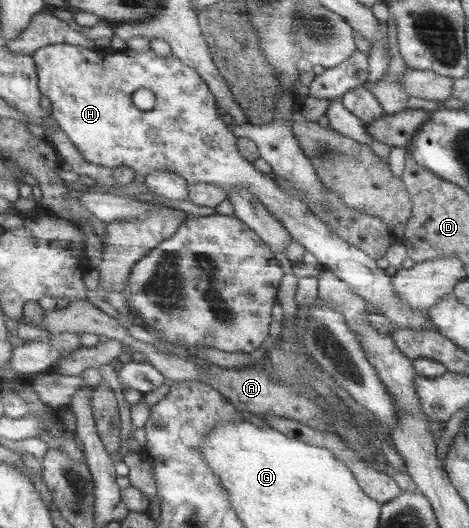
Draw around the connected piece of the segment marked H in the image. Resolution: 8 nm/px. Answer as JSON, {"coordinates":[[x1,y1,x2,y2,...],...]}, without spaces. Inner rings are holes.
{"coordinates":[[58,43,40,48,33,56,38,66,41,91,53,102,51,108,53,117,89,162,112,169,125,165,132,168,136,174,145,177,157,172,174,172,186,178,189,185,200,182,215,184,225,188,228,194,234,188,250,190,321,265,328,266,362,299,372,303,374,308,380,311,380,315,388,318,395,328,418,330,428,323,433,324,429,318,425,319,420,311,408,309,397,298,398,292,394,290,392,278,384,272,384,269,376,266,375,259,357,247,350,246,331,230,324,220,314,215,306,203,284,191,277,184,274,174,262,174,254,168,250,159,241,153,239,138,230,132,228,124,222,120,222,115,218,112,217,98,205,78,202,78,194,67,182,62,182,59,176,57,173,52,164,57,158,56,150,48,148,51,126,48,117,52],[140,88,149,89,155,95,154,107,148,111,140,110,132,102,132,94]]}

